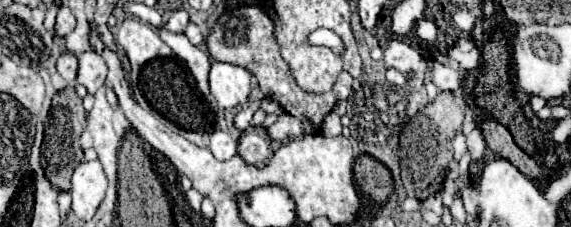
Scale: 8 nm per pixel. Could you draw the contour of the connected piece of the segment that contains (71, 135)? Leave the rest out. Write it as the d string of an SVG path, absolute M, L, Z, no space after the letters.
M73 86L65 88L53 96L49 120L45 124L45 138L43 138L43 146L41 146L41 166L43 166L45 176L51 182L51 186L59 192L69 192L73 168L77 164L81 164L81 160L83 160L83 150L79 144L79 138L85 130L85 120L87 120L87 114L85 114L81 98L75 94Z

